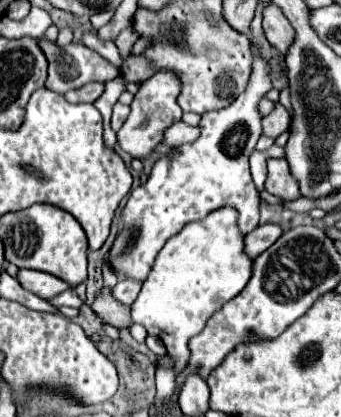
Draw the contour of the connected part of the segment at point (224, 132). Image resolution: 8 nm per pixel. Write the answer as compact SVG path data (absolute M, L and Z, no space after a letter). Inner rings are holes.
M254 41L250 43L250 51L252 51L252 73L250 73L246 91L242 95L238 95L228 107L202 113L200 125L198 125L200 137L194 143L186 143L186 145L170 149L168 155L164 155L156 161L148 181L132 191L126 207L122 209L122 221L120 221L122 229L120 229L112 249L108 251L110 265L116 269L116 273L128 273L128 277L146 279L158 251L164 247L164 243L174 233L178 233L186 223L198 221L198 219L206 217L212 209L220 209L224 205L232 205L238 209L238 213L240 213L238 225L240 225L242 233L250 233L252 229L256 229L260 193L252 183L250 169L248 169L248 157L254 151L254 145L262 135L262 115L258 111L258 103L272 89L272 81L270 81L270 61L260 55L258 45Z

